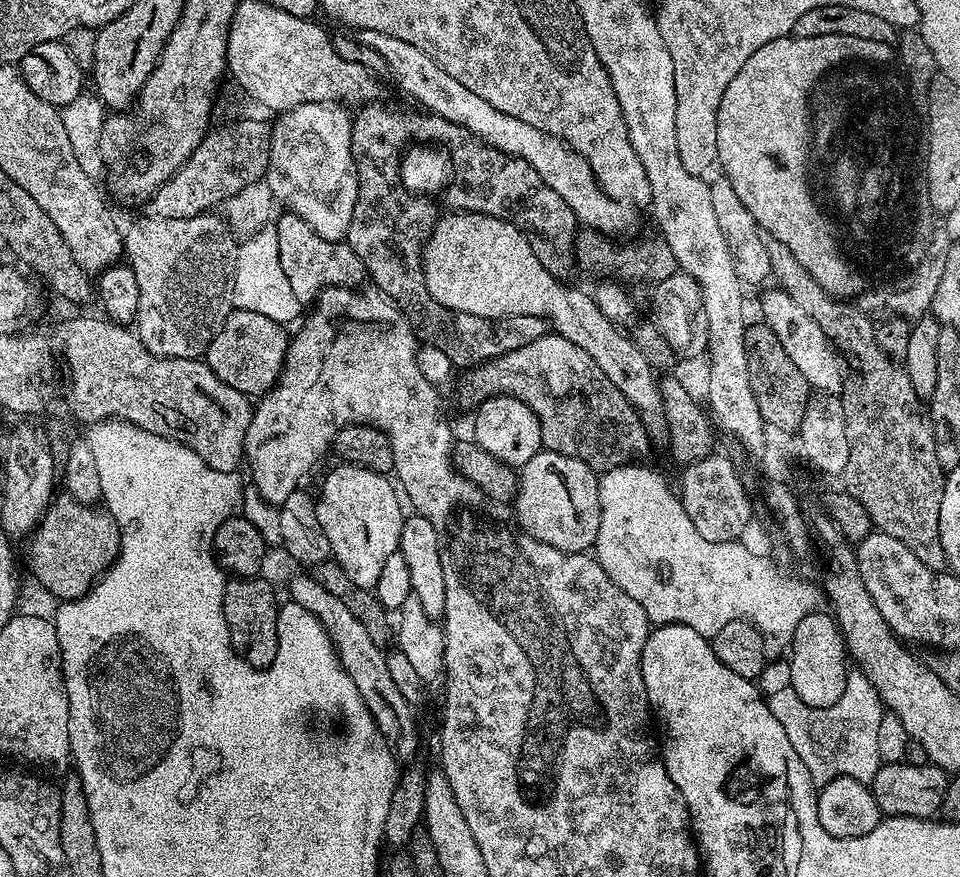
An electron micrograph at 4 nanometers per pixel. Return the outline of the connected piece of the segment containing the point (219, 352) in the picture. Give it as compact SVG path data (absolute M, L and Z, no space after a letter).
M233 308L208 343L206 363L226 386L234 386L234 390L249 398L259 398L279 381L284 370L284 354L290 339L288 331L285 325L274 322L274 318L266 318L266 314Z

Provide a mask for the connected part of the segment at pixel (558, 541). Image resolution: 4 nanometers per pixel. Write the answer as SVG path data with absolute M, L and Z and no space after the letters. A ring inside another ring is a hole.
M542 450L518 472L514 519L538 542L563 552L587 553L595 545L600 521L600 481L586 462L561 452Z

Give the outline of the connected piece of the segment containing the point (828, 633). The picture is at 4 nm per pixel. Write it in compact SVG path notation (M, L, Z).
M817 610L802 618L795 626L789 654L788 686L798 694L802 702L811 708L826 709L842 698L848 673L848 655L841 630L831 613Z

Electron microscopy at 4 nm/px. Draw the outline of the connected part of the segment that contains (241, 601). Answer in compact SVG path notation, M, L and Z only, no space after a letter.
M232 576L225 583L222 610L233 650L252 668L268 668L276 662L278 646L278 592L258 576Z

